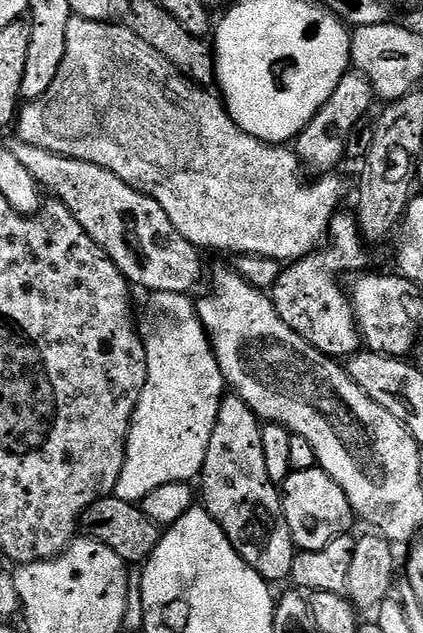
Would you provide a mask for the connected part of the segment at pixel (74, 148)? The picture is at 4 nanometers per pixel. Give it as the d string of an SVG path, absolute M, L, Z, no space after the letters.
M72 16L70 25L66 25L66 57L62 57L62 65L58 68L58 77L54 77L54 85L42 93L42 97L25 102L18 111L18 137L26 141L26 145L36 145L38 149L48 149L50 153L58 153L62 157L77 158L93 165L101 166L116 174L134 189L150 196L162 205L174 227L193 243L196 248L208 251L233 251L233 256L261 255L267 259L277 261L295 261L311 255L327 240L332 226L332 216L341 210L340 198L344 195L344 183L339 174L324 173L319 176L317 183L307 183L305 168L296 156L295 150L288 145L269 145L260 139L250 137L228 115L223 102L211 90L198 87L189 79L179 75L173 67L165 61L142 37L138 37L132 30L119 22L103 23L90 21L86 17Z

